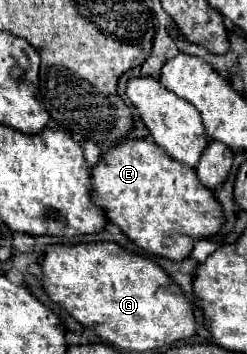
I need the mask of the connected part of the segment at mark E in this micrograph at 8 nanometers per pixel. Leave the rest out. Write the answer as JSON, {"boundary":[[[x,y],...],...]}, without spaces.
{"boundary":[[[148,139],[124,141],[100,157],[100,161],[92,167],[92,199],[100,207],[104,207],[108,221],[118,225],[122,233],[128,235],[140,249],[172,261],[182,261],[190,257],[194,243],[198,239],[210,239],[218,235],[226,221],[220,201],[208,187],[200,183],[196,171],[172,159],[164,149]]]}

